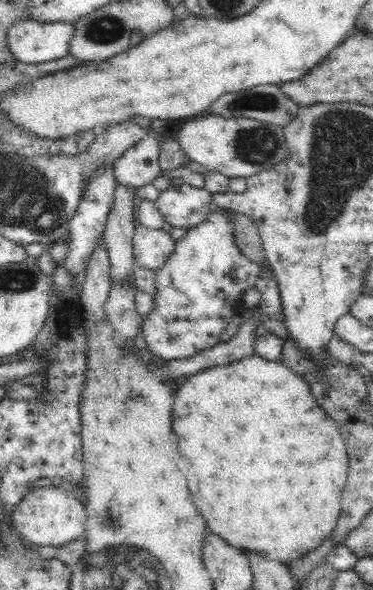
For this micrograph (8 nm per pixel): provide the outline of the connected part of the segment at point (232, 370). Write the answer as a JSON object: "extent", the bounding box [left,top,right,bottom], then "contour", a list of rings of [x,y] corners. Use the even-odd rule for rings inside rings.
{"extent":[173,353,349,564],"contour":[[[253,353],[225,365],[207,367],[203,371],[197,372],[197,375],[187,377],[187,381],[179,387],[179,391],[175,395],[175,403],[173,403],[173,431],[179,437],[179,451],[181,451],[179,471],[189,481],[193,503],[201,511],[203,521],[207,523],[209,531],[224,539],[231,547],[241,549],[244,553],[255,551],[260,553],[265,559],[287,564],[291,563],[293,559],[297,559],[297,557],[307,555],[315,547],[321,546],[323,539],[329,537],[330,533],[335,529],[341,515],[341,493],[345,489],[349,473],[347,448],[336,421],[331,419],[323,411],[322,407],[319,407],[317,400],[311,395],[309,384],[300,375],[285,367],[279,360],[267,360],[259,354]]]}

